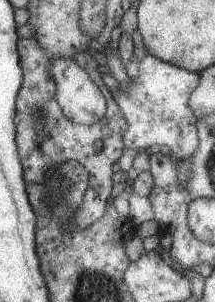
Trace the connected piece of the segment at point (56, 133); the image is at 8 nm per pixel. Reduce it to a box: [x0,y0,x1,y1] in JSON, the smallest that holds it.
[17,37,131,231]

